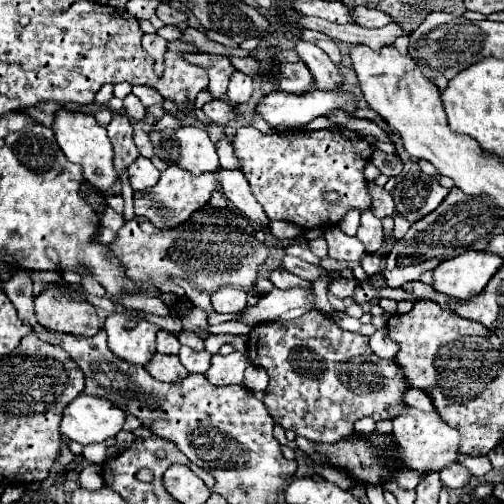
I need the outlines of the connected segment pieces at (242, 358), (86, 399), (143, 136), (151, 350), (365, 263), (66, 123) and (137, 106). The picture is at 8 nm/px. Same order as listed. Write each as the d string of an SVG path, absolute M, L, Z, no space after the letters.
M235 351L231 355L213 355L211 367L207 369L205 377L211 385L225 387L243 383L243 373L251 361L243 351Z
M81 393L63 409L59 433L81 445L99 443L115 437L125 421L125 413L117 411L113 403Z
M141 129L135 131L135 145L137 145L137 149L139 149L139 153L141 153L143 157L147 157L147 159L153 157L153 147L151 147L149 135L147 135L145 131L141 131Z
M135 311L111 313L105 319L105 331L109 335L109 349L129 363L145 365L155 355L155 335L159 327Z
M369 255L368 258L363 258L361 260L361 266L365 269L365 273L371 277L371 275L375 275L377 271L379 271L379 263L381 263L381 257L379 255Z
M59 109L55 113L55 121L51 125L57 145L65 153L65 157L73 163L81 163L85 171L85 179L95 185L97 189L109 189L115 183L115 171L113 171L113 145L109 143L105 127L97 125L93 115L79 113L79 111L67 111Z
M131 93L131 95L127 95L125 99L123 99L123 113L129 117L129 119L133 119L133 121L143 121L145 119L145 115L147 115L147 111L145 111L145 107L143 107L143 103Z

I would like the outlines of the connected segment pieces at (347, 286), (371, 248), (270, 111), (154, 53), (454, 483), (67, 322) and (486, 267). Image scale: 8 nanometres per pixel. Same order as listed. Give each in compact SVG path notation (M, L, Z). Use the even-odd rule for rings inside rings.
M337 279L337 281L329 283L327 291L333 293L335 297L339 297L339 299L345 299L345 297L353 297L355 287L357 287L359 283L361 283L361 281L357 281L357 279Z
M371 209L361 215L361 225L359 225L359 231L357 231L357 239L363 241L367 253L377 253L383 247L383 225L371 213Z
M309 91L305 95L265 95L259 99L255 111L271 125L301 127L319 115L341 109L343 105L357 105L355 97L337 91Z
M157 33L155 35L143 35L143 49L155 59L155 61L161 61L163 55L165 55L165 49L167 49L167 41L163 37L159 37Z
M459 463L447 465L447 467L439 473L439 477L441 477L441 483L443 483L445 487L449 487L449 489L461 489L461 487L465 487L465 485L469 483L469 479L471 479L469 471L467 471L463 465L459 465Z
M45 289L35 299L37 321L51 331L93 337L99 331L99 317L91 303L73 301L59 289Z
M467 251L433 269L433 289L455 299L479 295L499 267L501 259L497 259L497 255Z

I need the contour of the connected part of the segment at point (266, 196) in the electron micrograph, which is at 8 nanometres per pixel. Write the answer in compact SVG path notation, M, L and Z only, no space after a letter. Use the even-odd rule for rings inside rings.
M239 127L233 137L233 149L243 163L243 173L255 199L263 205L271 221L289 221L305 231L325 231L335 227L347 211L365 211L371 207L371 195L363 171L375 147L351 129L341 127L341 133L335 129L323 129L261 135L253 127ZM327 191L339 195L337 203L325 201Z

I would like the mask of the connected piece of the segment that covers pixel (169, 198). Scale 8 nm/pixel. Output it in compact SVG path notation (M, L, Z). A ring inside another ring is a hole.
M171 165L161 173L161 179L157 181L155 189L135 195L135 213L145 217L147 221L151 221L155 229L177 227L181 223L189 221L189 217L195 211L203 209L209 203L215 189L217 189L217 177L213 173L205 173L205 175L195 177L195 175L181 171L177 165Z

